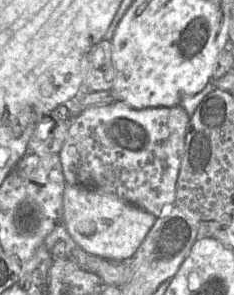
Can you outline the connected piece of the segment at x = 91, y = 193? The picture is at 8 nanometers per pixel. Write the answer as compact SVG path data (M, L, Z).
M65 182L61 223L77 246L91 255L112 261L128 261L155 221L154 215L113 194Z

